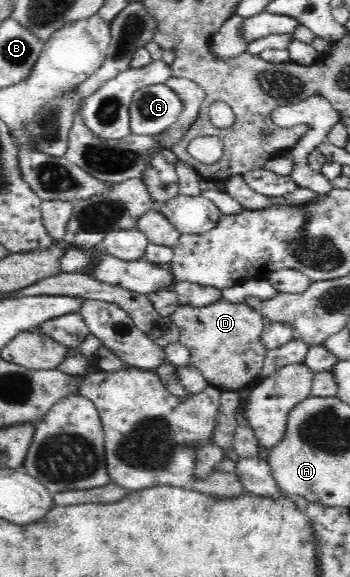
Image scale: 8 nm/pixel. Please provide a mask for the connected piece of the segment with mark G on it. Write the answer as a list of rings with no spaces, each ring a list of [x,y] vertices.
[[[165,83],[144,85],[134,91],[129,109],[130,125],[136,135],[160,134],[181,116],[182,98]]]

